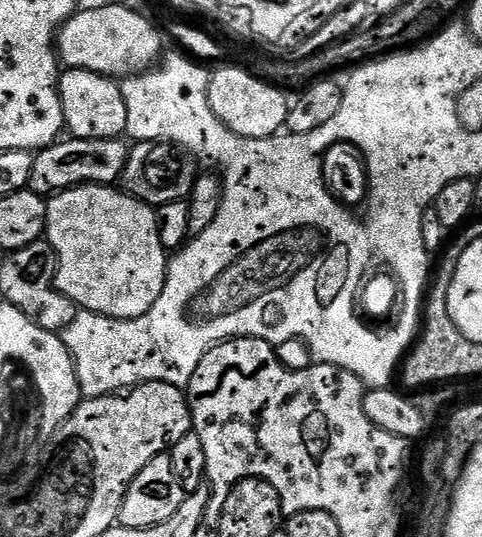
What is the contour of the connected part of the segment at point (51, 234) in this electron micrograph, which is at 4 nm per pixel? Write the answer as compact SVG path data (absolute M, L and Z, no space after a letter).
M77 185L74 189L54 194L46 203L44 237L56 251L58 274L54 280L55 286L79 310L127 321L144 315L152 303L160 299L160 291L166 282L168 250L160 243L157 212L121 188Z

